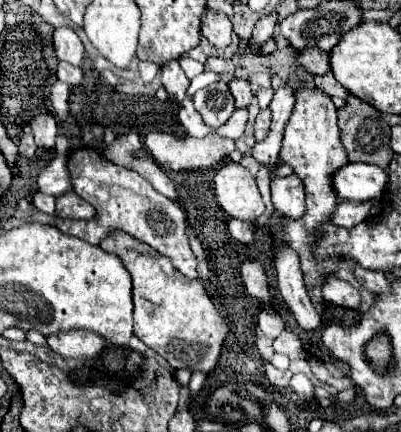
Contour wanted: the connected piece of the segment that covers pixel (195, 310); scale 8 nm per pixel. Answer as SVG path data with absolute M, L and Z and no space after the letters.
M116 232L110 238L102 240L100 244L102 250L116 254L126 270L132 274L134 280L134 334L152 350L156 350L172 368L188 368L192 372L200 370L204 374L212 372L220 360L222 354L222 346L228 334L228 324L224 320L224 316L220 314L220 310L212 304L210 296L206 294L202 282L198 280L186 280L172 264L170 258L154 252L150 246L134 240L132 236L126 236L124 232Z

